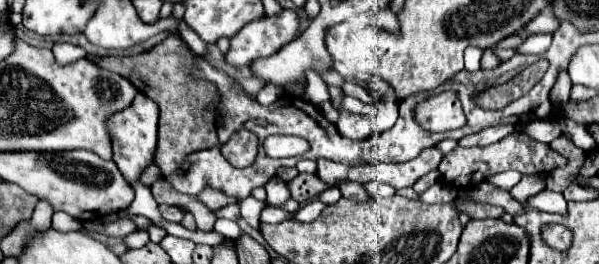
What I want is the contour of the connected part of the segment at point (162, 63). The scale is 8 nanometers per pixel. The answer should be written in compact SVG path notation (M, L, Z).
M167 37L153 49L131 57L95 59L93 55L89 55L89 59L99 67L115 71L121 77L129 79L141 93L145 93L159 105L159 139L153 163L161 169L163 175L171 175L177 167L181 167L189 153L217 145L215 109L211 107L217 101L217 91L211 83L189 79L187 73L193 65L193 51L183 43L181 37Z

